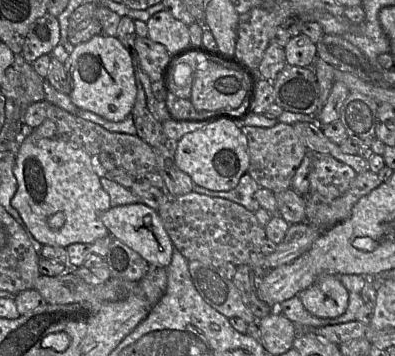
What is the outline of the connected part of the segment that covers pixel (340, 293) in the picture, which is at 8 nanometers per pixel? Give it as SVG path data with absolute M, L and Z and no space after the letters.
M322 275L313 285L299 293L304 308L312 315L320 318L335 318L341 316L348 307L349 294L336 275Z

